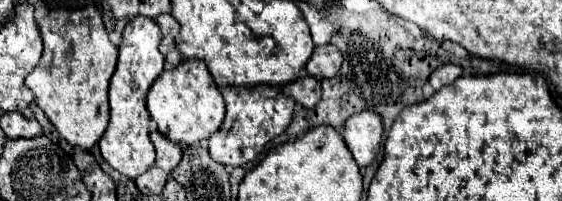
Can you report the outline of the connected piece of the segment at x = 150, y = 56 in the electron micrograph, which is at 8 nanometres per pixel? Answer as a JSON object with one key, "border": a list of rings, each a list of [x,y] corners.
{"border":[[[135,16],[133,20],[129,20],[123,30],[123,42],[119,46],[117,68],[109,84],[111,120],[107,132],[99,140],[99,148],[101,156],[109,162],[109,166],[129,178],[141,176],[155,162],[155,146],[149,138],[151,116],[145,106],[145,96],[149,86],[163,72],[165,66],[165,58],[159,52],[159,44],[161,44],[161,30],[155,20],[145,16]]]}

